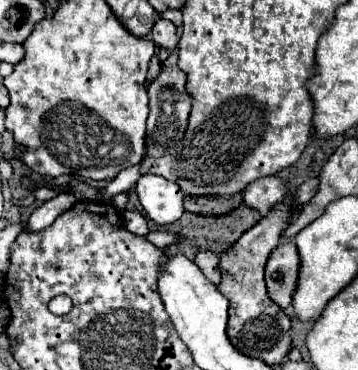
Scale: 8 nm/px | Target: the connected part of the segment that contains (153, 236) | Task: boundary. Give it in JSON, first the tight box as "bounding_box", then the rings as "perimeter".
{"bounding_box":[146,230,174,250],"perimeter":[[[154,230],[154,232],[150,232],[146,236],[146,240],[164,250],[166,246],[170,246],[174,242],[174,234],[172,232],[164,232],[164,230]]]}

